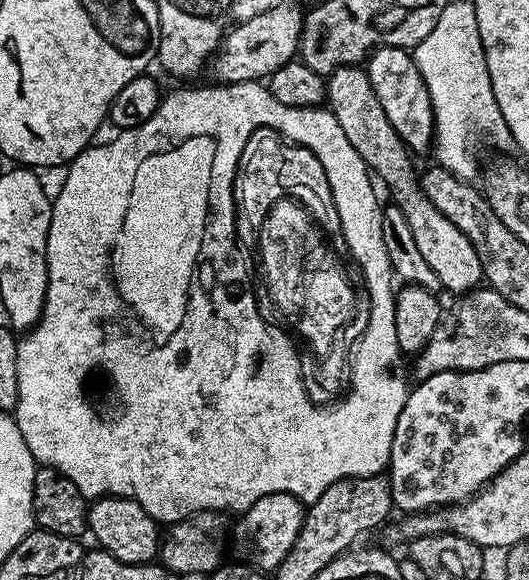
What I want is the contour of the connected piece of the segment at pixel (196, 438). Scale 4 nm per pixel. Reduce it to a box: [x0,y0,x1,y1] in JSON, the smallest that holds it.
[17,81,409,524]

